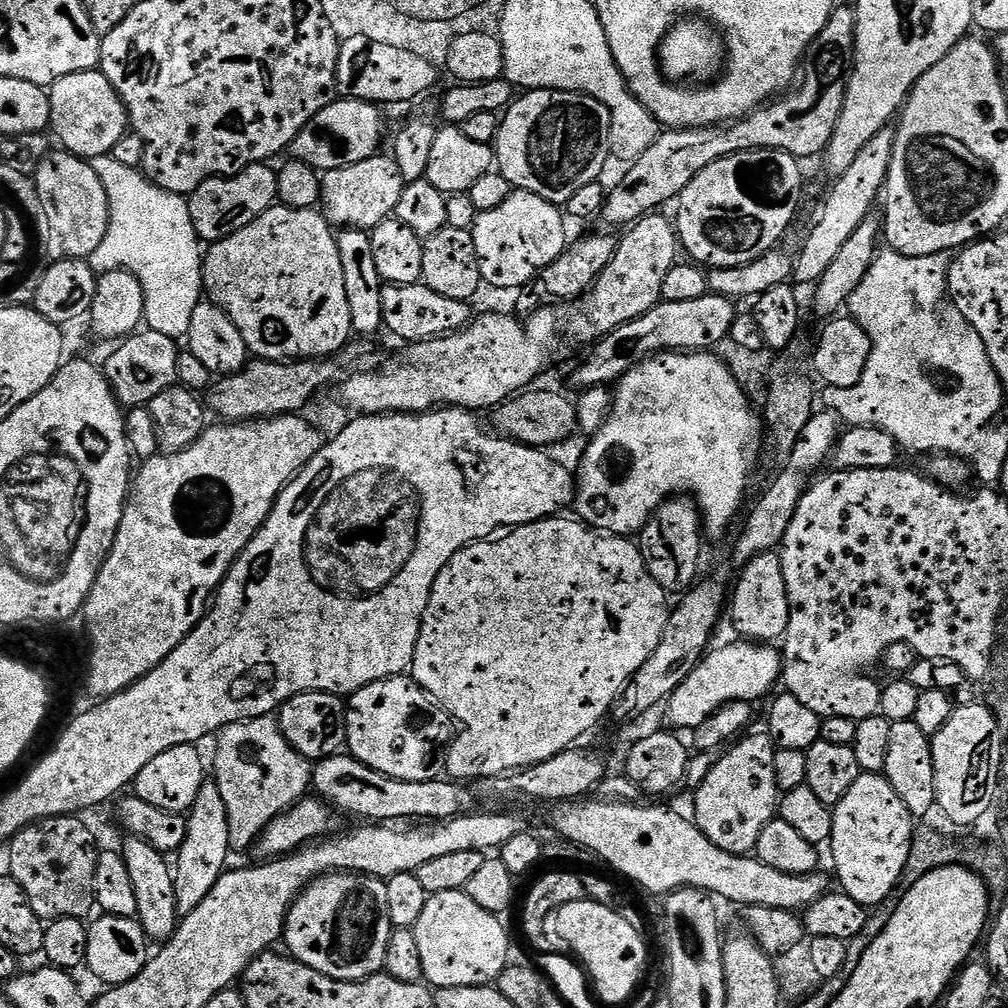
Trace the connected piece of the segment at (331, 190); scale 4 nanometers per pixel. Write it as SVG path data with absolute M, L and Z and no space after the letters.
M377 154L362 162L354 162L354 166L342 166L342 170L323 173L320 182L320 204L324 215L328 217L328 223L337 229L371 230L395 213L404 185L398 162L392 159L391 155Z

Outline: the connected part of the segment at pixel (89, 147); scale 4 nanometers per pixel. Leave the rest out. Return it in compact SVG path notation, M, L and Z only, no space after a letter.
M99 70L70 74L50 86L51 131L56 131L60 139L59 147L63 151L79 156L81 160L92 161L96 156L107 156L118 138L129 131L128 111L124 109L124 100L110 86L104 73Z

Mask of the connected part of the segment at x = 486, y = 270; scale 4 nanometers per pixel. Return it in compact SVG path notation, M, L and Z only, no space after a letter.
M519 190L512 191L498 210L479 213L470 231L478 250L481 281L492 288L531 285L537 274L564 252L564 220L565 213L557 205Z

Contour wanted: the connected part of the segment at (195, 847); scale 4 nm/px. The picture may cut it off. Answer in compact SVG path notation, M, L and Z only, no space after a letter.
M205 779L202 790L198 790L198 798L194 798L194 806L186 815L186 838L174 856L174 890L181 917L191 914L194 906L199 906L202 898L214 890L218 878L229 867L228 856L232 852L226 802L222 802L222 790L218 790L215 779Z

